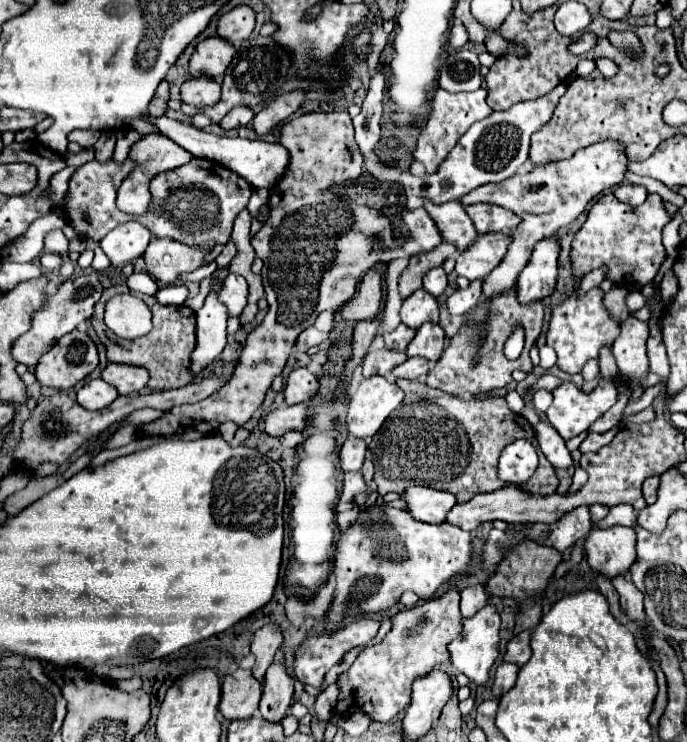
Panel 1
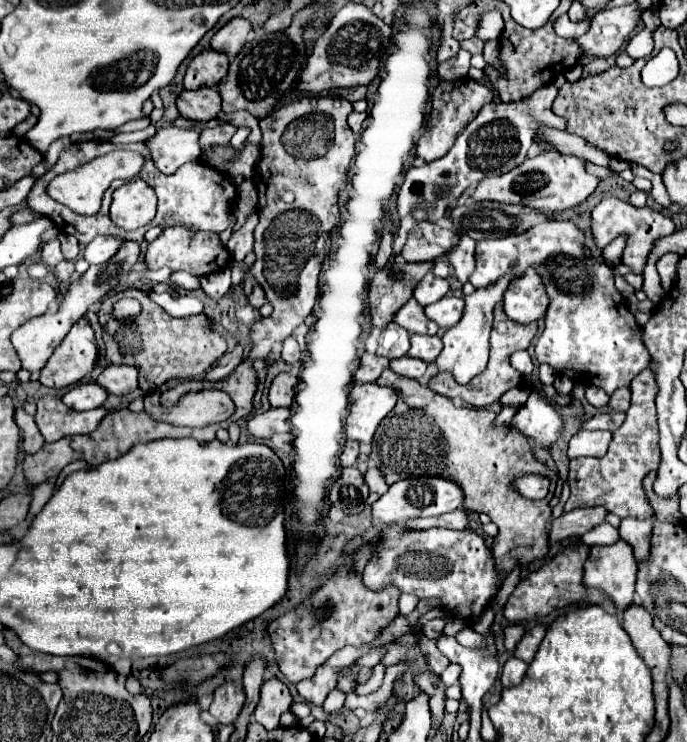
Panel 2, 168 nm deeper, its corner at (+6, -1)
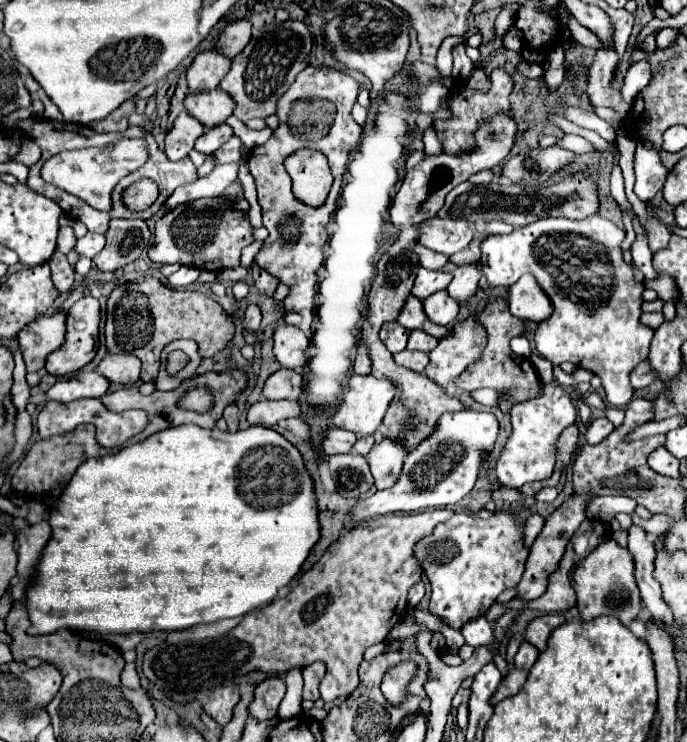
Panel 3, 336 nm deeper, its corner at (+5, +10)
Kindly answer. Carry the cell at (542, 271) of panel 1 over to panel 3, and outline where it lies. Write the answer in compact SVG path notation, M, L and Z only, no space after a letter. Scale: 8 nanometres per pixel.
M524 274L512 288L508 288L510 312L528 322L542 322L552 314L552 304L534 276Z

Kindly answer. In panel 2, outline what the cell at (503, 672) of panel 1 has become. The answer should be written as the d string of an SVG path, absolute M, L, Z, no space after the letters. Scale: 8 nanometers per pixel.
M509 657L507 663L503 665L503 671L501 671L501 683L503 687L513 687L513 685L519 685L523 681L523 675L527 673L527 663L517 659L517 657Z

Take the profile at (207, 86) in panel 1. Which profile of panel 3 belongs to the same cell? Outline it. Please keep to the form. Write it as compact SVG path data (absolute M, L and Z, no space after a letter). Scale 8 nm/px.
M220 88L192 92L186 96L184 106L204 126L226 122L226 118L232 114L232 98Z

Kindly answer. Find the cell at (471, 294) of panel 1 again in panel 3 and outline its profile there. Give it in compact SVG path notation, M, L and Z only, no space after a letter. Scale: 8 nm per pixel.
M444 290L430 294L422 304L426 316L442 326L450 326L458 316L458 302Z

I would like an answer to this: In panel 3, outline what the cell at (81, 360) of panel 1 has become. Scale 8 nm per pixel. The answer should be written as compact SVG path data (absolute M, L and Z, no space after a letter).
M84 296L68 310L66 340L46 358L46 372L54 376L68 376L78 372L94 358L94 344L98 338L100 304L92 296Z

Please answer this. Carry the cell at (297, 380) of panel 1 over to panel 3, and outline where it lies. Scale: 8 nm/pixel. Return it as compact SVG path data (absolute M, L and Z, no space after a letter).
M280 368L266 380L262 396L268 400L280 400L280 398L298 400L298 396L302 394L302 388L304 388L304 382L298 372Z

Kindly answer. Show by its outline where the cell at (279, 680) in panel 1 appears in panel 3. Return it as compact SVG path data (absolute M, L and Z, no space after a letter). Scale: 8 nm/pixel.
M270 676L262 680L254 690L254 702L248 708L250 714L262 722L276 718L276 710L280 700L284 698L284 692L286 692L286 684L280 676Z

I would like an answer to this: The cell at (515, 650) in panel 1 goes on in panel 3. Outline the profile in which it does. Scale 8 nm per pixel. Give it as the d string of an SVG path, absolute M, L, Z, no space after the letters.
M544 614L544 616L538 616L534 618L528 628L526 628L526 642L530 642L532 646L536 646L540 652L546 648L546 640L550 636L550 632L560 626L560 622L564 622L564 616L562 614Z

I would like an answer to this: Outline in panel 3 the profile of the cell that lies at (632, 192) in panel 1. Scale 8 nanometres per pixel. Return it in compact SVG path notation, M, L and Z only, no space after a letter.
M637 141L634 154L635 184L634 192L640 200L648 202L652 196L662 190L668 170L662 166L658 152L651 142Z

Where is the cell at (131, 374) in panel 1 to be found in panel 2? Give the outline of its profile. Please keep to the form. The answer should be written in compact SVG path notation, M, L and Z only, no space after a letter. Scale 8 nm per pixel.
M107 365L97 377L97 383L113 395L127 395L137 389L137 369L129 365Z

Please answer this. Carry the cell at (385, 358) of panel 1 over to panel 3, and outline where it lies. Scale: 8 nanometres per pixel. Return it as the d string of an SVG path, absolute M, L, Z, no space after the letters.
M358 346L352 372L354 372L354 374L370 374L370 370L372 370L372 360L370 360L368 348L366 348L366 346Z

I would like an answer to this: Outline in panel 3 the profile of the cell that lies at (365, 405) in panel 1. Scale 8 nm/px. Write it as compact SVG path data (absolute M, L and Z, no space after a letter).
M354 374L348 382L348 386L344 388L344 394L342 394L342 404L338 406L338 410L334 408L332 410L332 424L336 428L344 428L344 430L350 430L350 432L356 432L358 436L368 436L368 434L374 434L386 414L386 408L388 404L392 402L396 394L396 386L390 382L390 380L378 380L374 378L372 374L368 376L358 376Z

